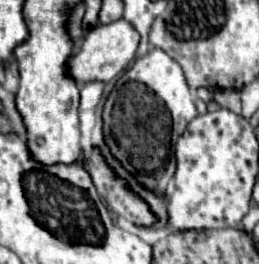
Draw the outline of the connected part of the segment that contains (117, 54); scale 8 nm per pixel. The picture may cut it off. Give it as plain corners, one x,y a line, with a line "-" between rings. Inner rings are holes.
121,18
111,24
99,24
97,28
91,28
87,32
81,52
71,56
71,60
67,64
69,74
77,80
77,84
85,84
85,82
93,82
93,80
109,82
117,74
121,74
127,68
127,64
135,58
137,46
139,46
139,32
133,28
131,22

